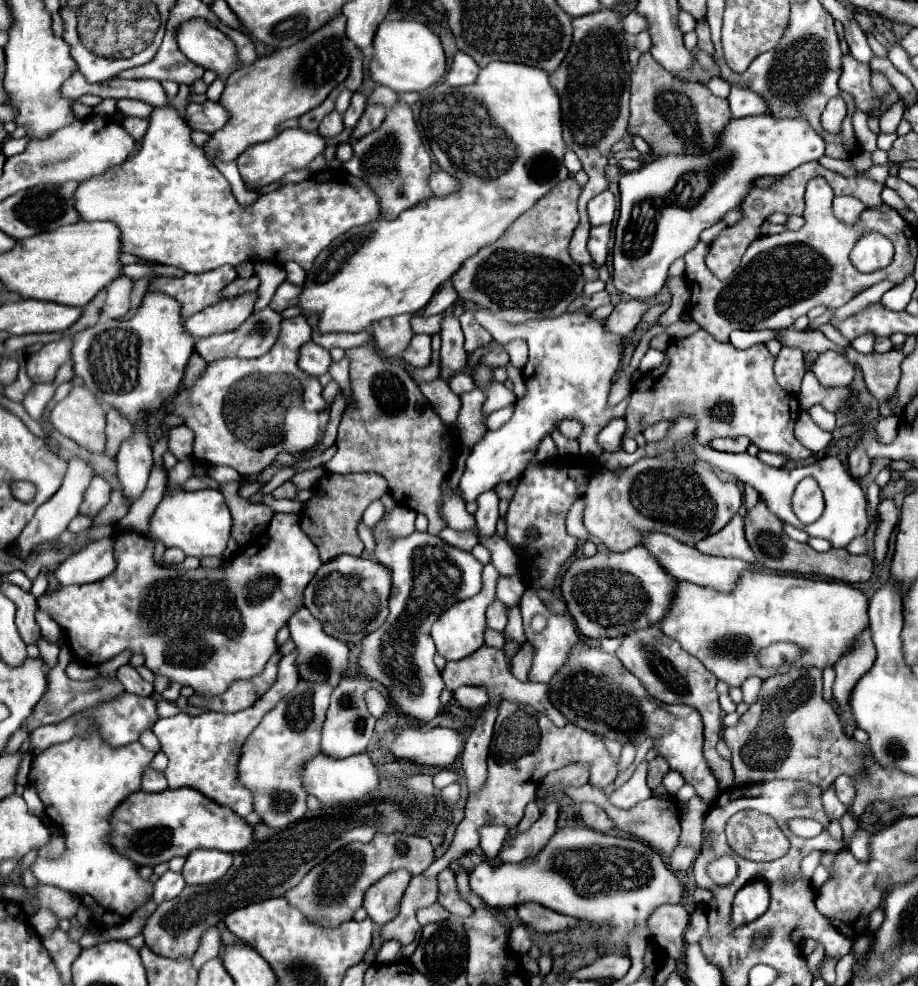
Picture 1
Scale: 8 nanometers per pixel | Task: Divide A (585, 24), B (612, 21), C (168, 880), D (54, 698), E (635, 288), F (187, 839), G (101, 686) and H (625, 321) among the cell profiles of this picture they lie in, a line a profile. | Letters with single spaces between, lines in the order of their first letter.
A B
C
D G
E
F
H

